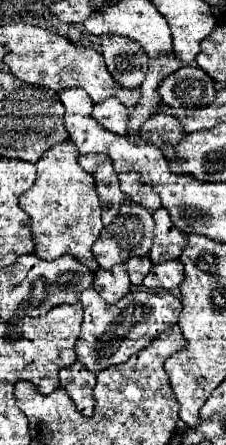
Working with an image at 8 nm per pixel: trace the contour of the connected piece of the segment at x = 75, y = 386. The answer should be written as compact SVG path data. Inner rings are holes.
M74 362L72 366L62 368L60 372L60 386L68 392L78 412L84 416L94 414L94 406L96 406L92 396L94 384L96 384L96 376L86 372L86 368L80 366L80 362Z

